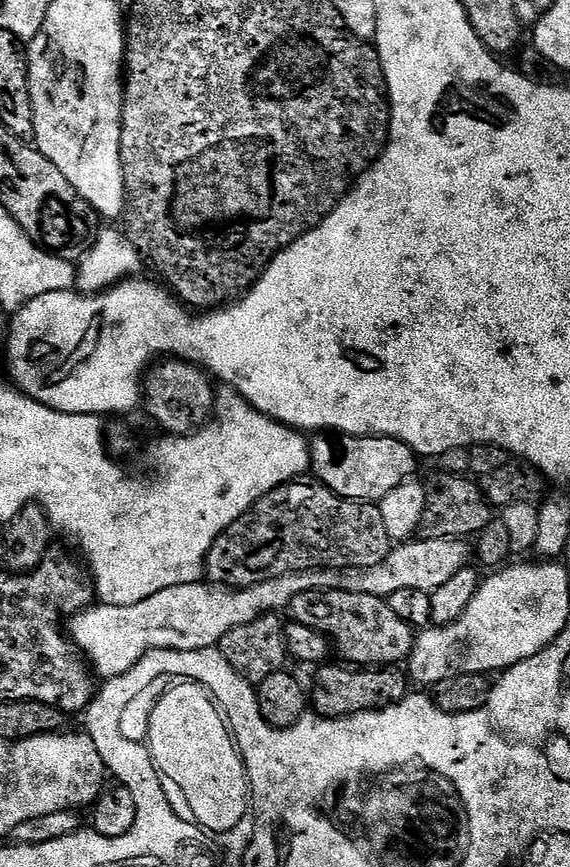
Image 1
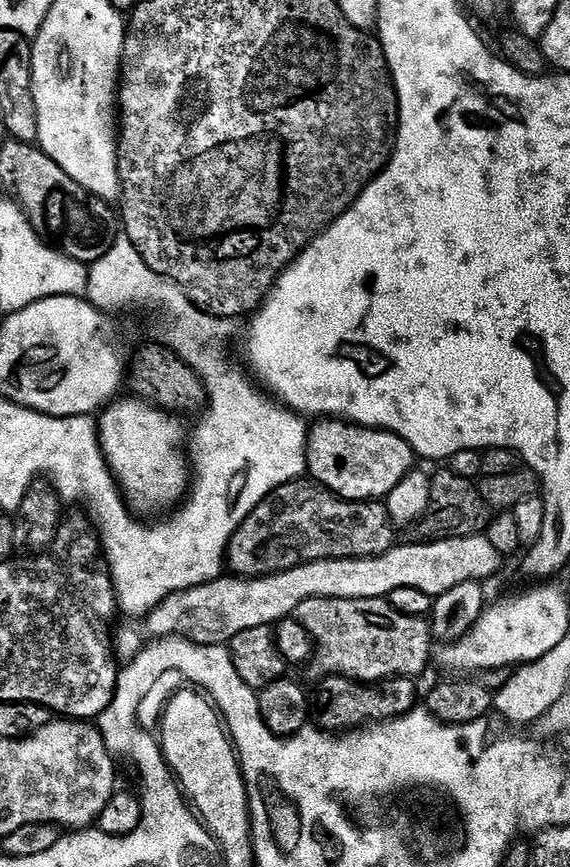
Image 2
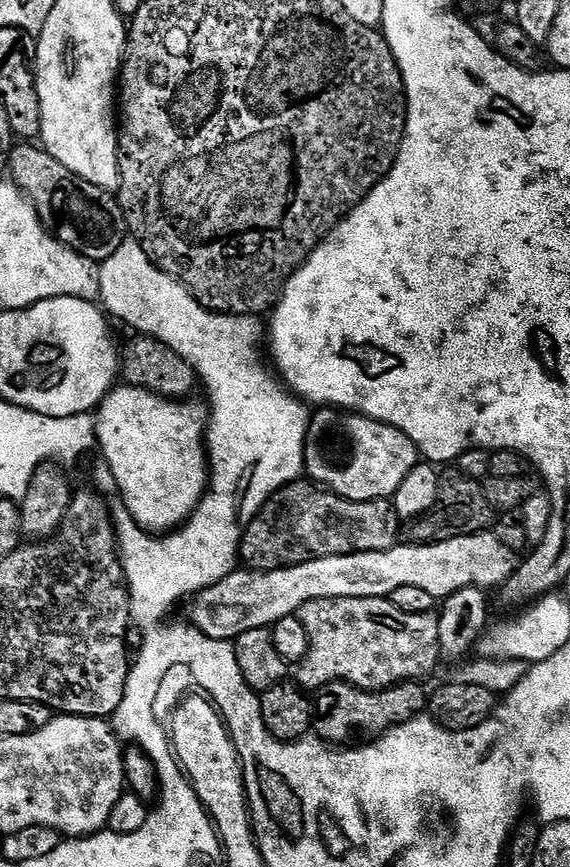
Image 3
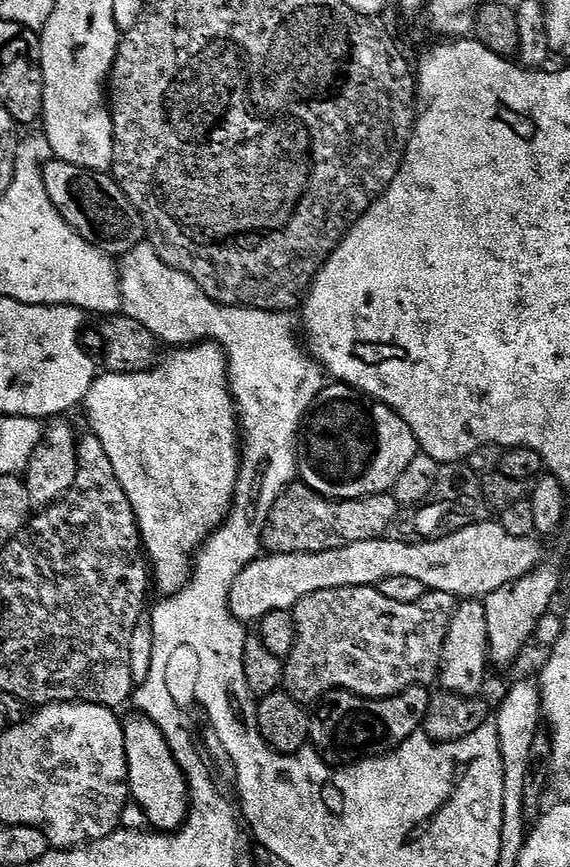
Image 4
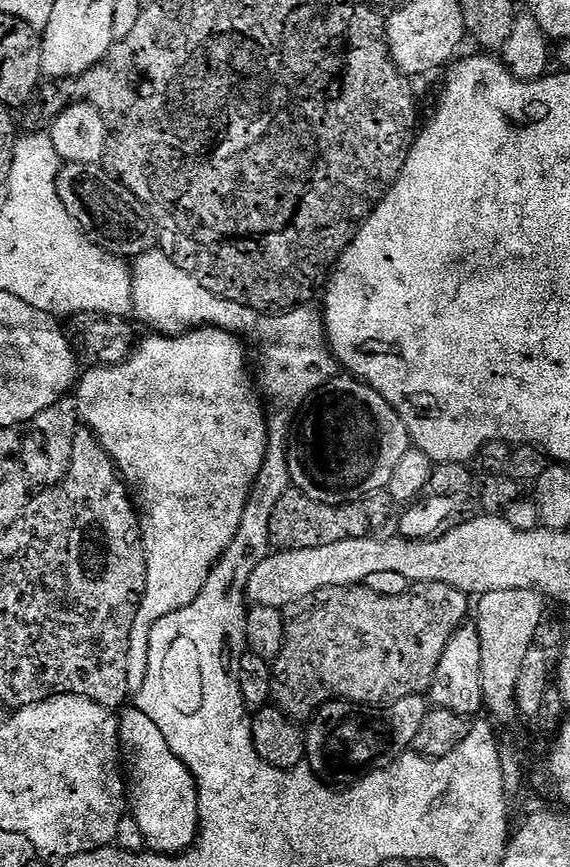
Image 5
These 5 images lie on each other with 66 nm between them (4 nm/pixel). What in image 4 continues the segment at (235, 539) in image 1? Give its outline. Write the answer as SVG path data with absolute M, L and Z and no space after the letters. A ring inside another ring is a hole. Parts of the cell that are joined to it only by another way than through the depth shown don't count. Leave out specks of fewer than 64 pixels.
M293 482L267 505L268 517L264 532L259 533L263 547L269 553L325 552L343 544L379 540L389 535L388 527L396 520L398 505L395 495L364 496L360 500L329 500L319 496L310 486Z

